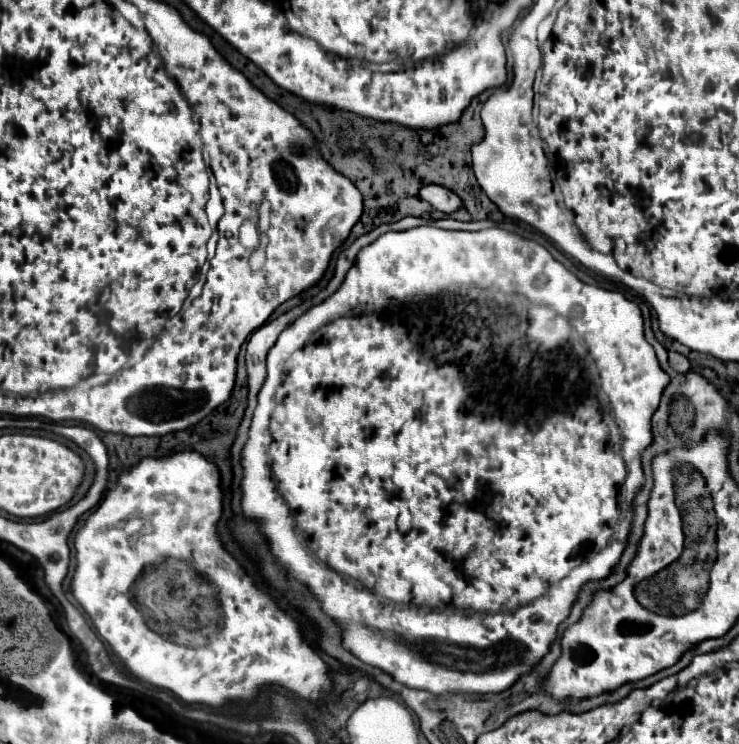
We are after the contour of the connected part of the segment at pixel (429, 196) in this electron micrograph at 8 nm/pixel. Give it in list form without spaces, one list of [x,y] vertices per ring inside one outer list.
[[[424,185],[420,189],[420,197],[442,213],[454,213],[462,207],[462,199],[442,185]]]

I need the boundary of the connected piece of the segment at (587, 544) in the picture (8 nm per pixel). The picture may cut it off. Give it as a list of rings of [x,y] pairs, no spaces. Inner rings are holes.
[[[422,225],[422,227],[416,227],[416,228],[412,228],[412,229],[408,229],[408,231],[398,231],[398,233],[386,233],[386,235],[380,235],[380,239],[376,239],[376,241],[374,241],[374,243],[372,243],[372,245],[368,245],[368,247],[364,247],[364,249],[362,249],[362,251],[360,251],[360,255],[358,255],[358,259],[356,259],[356,263],[354,263],[354,265],[356,265],[356,269],[352,269],[352,267],[350,267],[350,271],[348,271],[348,275],[346,275],[346,279],[344,279],[344,283],[342,283],[342,285],[340,285],[340,289],[338,289],[338,291],[336,291],[336,293],[334,293],[334,295],[332,295],[332,297],[330,297],[330,299],[326,299],[326,301],[324,301],[324,303],[320,303],[320,305],[316,305],[316,307],[312,307],[312,309],[310,309],[310,311],[306,311],[306,313],[304,313],[304,315],[302,315],[302,317],[300,317],[300,319],[298,319],[298,321],[294,321],[294,323],[292,323],[292,325],[290,325],[290,327],[288,327],[288,329],[286,329],[286,331],[284,331],[284,333],[282,333],[282,335],[280,335],[280,337],[278,337],[278,341],[276,341],[276,345],[274,345],[274,347],[272,347],[272,349],[270,349],[270,353],[268,353],[268,375],[266,375],[266,381],[264,381],[264,385],[262,385],[262,389],[260,389],[260,393],[258,393],[258,396],[257,396],[257,401],[258,401],[258,403],[257,403],[257,407],[256,407],[256,411],[254,411],[254,419],[252,419],[252,427],[250,427],[250,439],[248,439],[248,443],[246,443],[246,447],[244,447],[244,451],[242,451],[242,467],[244,467],[244,479],[242,479],[242,485],[240,485],[240,489],[242,489],[242,511],[244,511],[244,515],[246,515],[246,517],[250,517],[250,519],[254,519],[254,521],[260,521],[260,523],[262,523],[262,531],[264,531],[264,535],[266,535],[266,537],[268,537],[268,541],[270,541],[270,547],[272,547],[272,553],[274,553],[274,555],[276,555],[276,559],[278,559],[278,561],[280,561],[280,563],[282,563],[282,567],[284,567],[284,569],[286,569],[286,571],[288,571],[288,573],[290,573],[290,575],[292,575],[292,577],[296,577],[296,579],[298,579],[298,581],[302,581],[302,583],[306,583],[306,585],[308,585],[308,587],[310,587],[310,591],[312,591],[312,593],[314,593],[314,595],[316,595],[316,597],[318,597],[318,601],[320,601],[320,605],[322,605],[322,611],[324,611],[324,613],[328,613],[328,615],[330,615],[330,617],[334,617],[334,619],[338,619],[338,621],[340,621],[340,623],[342,623],[342,625],[344,625],[344,627],[346,627],[346,631],[344,631],[344,637],[342,637],[342,639],[344,639],[344,647],[346,647],[346,649],[348,649],[348,651],[352,651],[352,653],[354,653],[354,655],[356,655],[356,657],[358,657],[358,659],[362,659],[362,661],[364,661],[364,663],[368,663],[368,665],[374,665],[374,667],[380,667],[380,669],[384,669],[384,671],[388,671],[388,673],[390,673],[390,675],[392,675],[392,677],[394,677],[394,679],[396,679],[396,681],[400,681],[400,683],[404,683],[404,685],[406,685],[406,687],[412,687],[412,689],[426,689],[426,691],[430,691],[430,693],[434,693],[434,695],[442,695],[442,693],[448,693],[448,691],[462,691],[462,693],[500,693],[500,691],[506,691],[506,689],[510,689],[510,687],[512,687],[512,685],[514,685],[514,683],[516,683],[516,679],[518,679],[518,677],[520,677],[520,675],[524,675],[524,673],[526,673],[526,671],[530,671],[530,667],[532,667],[532,665],[534,665],[534,663],[538,663],[538,661],[540,661],[540,659],[542,659],[542,657],[544,657],[544,655],[546,655],[546,653],[548,653],[548,647],[550,647],[550,643],[552,643],[552,639],[554,639],[554,637],[556,637],[556,627],[558,627],[558,625],[560,625],[560,623],[562,623],[562,621],[564,621],[564,619],[566,619],[566,615],[568,615],[568,613],[570,613],[570,607],[572,607],[572,603],[574,603],[574,599],[576,599],[576,595],[578,595],[578,591],[580,591],[580,585],[582,585],[582,583],[586,583],[586,581],[594,581],[594,579],[604,579],[604,577],[608,577],[608,573],[610,573],[610,569],[612,569],[612,567],[614,567],[614,565],[616,565],[616,563],[618,563],[618,559],[620,559],[620,555],[622,555],[622,551],[624,551],[624,547],[626,547],[626,537],[628,537],[628,531],[630,531],[630,521],[632,521],[632,509],[630,509],[630,505],[632,505],[632,499],[634,499],[634,495],[636,495],[636,491],[638,491],[638,489],[640,489],[640,487],[642,487],[642,483],[644,483],[644,477],[642,477],[642,475],[644,475],[644,473],[642,473],[642,469],[640,469],[640,467],[642,467],[642,465],[640,465],[640,451],[642,451],[642,449],[646,449],[646,447],[648,447],[648,445],[650,445],[650,443],[652,443],[652,431],[650,431],[650,419],[652,419],[652,415],[654,415],[654,411],[656,411],[656,409],[658,409],[658,403],[660,403],[660,395],[662,395],[662,391],[664,391],[664,387],[666,387],[666,385],[668,385],[668,381],[670,381],[670,379],[668,379],[668,377],[666,377],[666,373],[664,373],[664,371],[662,371],[662,367],[660,367],[660,363],[658,363],[658,359],[656,359],[656,353],[654,353],[654,349],[652,349],[652,345],[648,345],[648,341],[646,341],[646,339],[644,339],[644,327],[642,327],[642,315],[640,315],[640,307],[638,307],[638,305],[636,305],[636,303],[632,303],[632,301],[628,301],[628,299],[626,299],[626,297],[624,297],[624,295],[622,295],[622,293],[616,293],[616,291],[606,291],[606,289],[602,289],[602,287],[596,287],[596,285],[588,285],[588,283],[582,283],[582,281],[580,281],[580,279],[578,279],[578,277],[576,277],[576,275],[574,275],[574,273],[570,273],[570,271],[568,271],[568,269],[566,269],[566,267],[564,267],[564,265],[562,265],[562,263],[560,263],[560,261],[556,261],[556,259],[554,259],[554,257],[552,257],[552,255],[550,255],[550,253],[548,253],[548,251],[546,251],[546,249],[544,249],[544,247],[542,247],[542,245],[538,245],[538,243],[536,243],[536,241],[528,241],[528,239],[522,239],[522,237],[520,237],[520,235],[516,235],[516,233],[508,233],[508,231],[504,231],[504,229],[484,229],[484,231],[476,231],[476,233],[470,233],[470,231],[455,231],[455,230],[446,230],[446,229],[440,229],[440,228],[436,228],[436,227],[430,227],[430,225]],[[522,295],[524,295],[524,305],[522,305],[522,301],[520,301],[520,299],[518,299],[518,297],[521,297],[521,296],[522,296]],[[532,307],[550,307],[550,309],[554,309],[554,311],[556,311],[556,313],[558,313],[558,315],[562,315],[562,317],[566,317],[566,319],[568,319],[568,321],[570,321],[570,335],[568,335],[568,339],[566,339],[566,341],[564,341],[564,343],[567,343],[567,342],[568,342],[568,343],[572,343],[572,344],[573,344],[573,345],[582,345],[582,351],[542,351],[542,345],[540,345],[540,343],[536,343],[536,341],[534,341],[534,339],[532,339],[532,337],[530,337],[530,335],[528,335],[528,323],[526,323],[526,321],[524,321],[524,319],[522,319],[522,317],[518,317],[518,315],[524,315],[524,317],[525,317],[525,318],[528,318],[528,319],[530,319],[530,309],[532,309]],[[594,363],[596,363],[596,369],[598,369],[598,375],[600,375],[600,379],[599,379],[599,382],[598,382],[598,383],[597,383],[597,384],[594,384],[594,381],[592,381],[592,377],[584,377],[584,369],[590,369],[590,371],[594,371]],[[276,389],[278,389],[278,395],[276,395],[276,397],[278,397],[278,405],[276,405],[276,411],[274,411],[274,391],[276,391]],[[600,393],[602,393],[602,394],[603,394],[603,395],[604,395],[604,396],[606,396],[606,397],[608,397],[608,399],[610,399],[610,403],[608,403],[608,401],[606,401],[606,403],[602,403],[602,399],[598,399],[598,394],[600,394]],[[536,399],[576,399],[576,401],[564,401],[564,405],[562,405],[562,403],[558,403],[558,407],[552,407],[552,405],[550,405],[550,407],[548,407],[548,405],[546,405],[546,401],[536,401]],[[610,405],[612,405],[612,415],[614,415],[614,419],[618,419],[618,427],[622,427],[622,437],[620,437],[620,429],[618,429],[618,427],[616,427],[616,423],[614,423],[614,419],[612,419],[612,415],[606,415],[606,407],[610,407]],[[574,451],[578,451],[578,461],[564,461],[564,455],[574,455]],[[296,523],[298,523],[298,527],[300,527],[300,529],[302,529],[302,535],[304,535],[304,539],[306,539],[306,545],[308,545],[308,549],[310,549],[310,551],[312,551],[312,553],[316,553],[316,557],[318,557],[318,559],[320,559],[320,561],[324,561],[324,563],[326,563],[326,565],[328,565],[328,567],[326,567],[326,565],[324,565],[324,563],[318,563],[318,561],[316,561],[316,559],[314,559],[314,555],[312,555],[312,553],[310,553],[310,551],[308,551],[308,549],[306,549],[306,545],[304,545],[304,541],[302,541],[302,537],[300,537],[300,533],[296,533]],[[336,571],[338,571],[338,573],[344,573],[344,577],[348,577],[348,579],[352,579],[352,581],[354,581],[354,583],[358,583],[358,585],[360,585],[360,587],[354,587],[354,583],[350,583],[350,581],[348,581],[348,579],[344,579],[344,577],[342,577],[342,575],[338,575],[338,573],[336,573]],[[362,587],[366,587],[366,589],[372,589],[372,591],[376,591],[376,593],[378,593],[378,595],[382,595],[382,597],[386,597],[386,599],[390,599],[390,601],[396,601],[396,603],[398,603],[398,605],[396,605],[396,603],[388,603],[388,605],[386,605],[386,603],[380,603],[380,601],[378,601],[378,599],[376,599],[376,595],[374,595],[374,593],[370,593],[370,591],[366,591],[366,589],[362,589]],[[448,605],[452,605],[452,607],[458,607],[458,609],[464,609],[464,611],[488,611],[488,613],[472,613],[472,615],[468,615],[468,613],[466,613],[466,615],[464,615],[464,611],[458,611],[458,609],[452,609],[452,607],[448,607]]]

